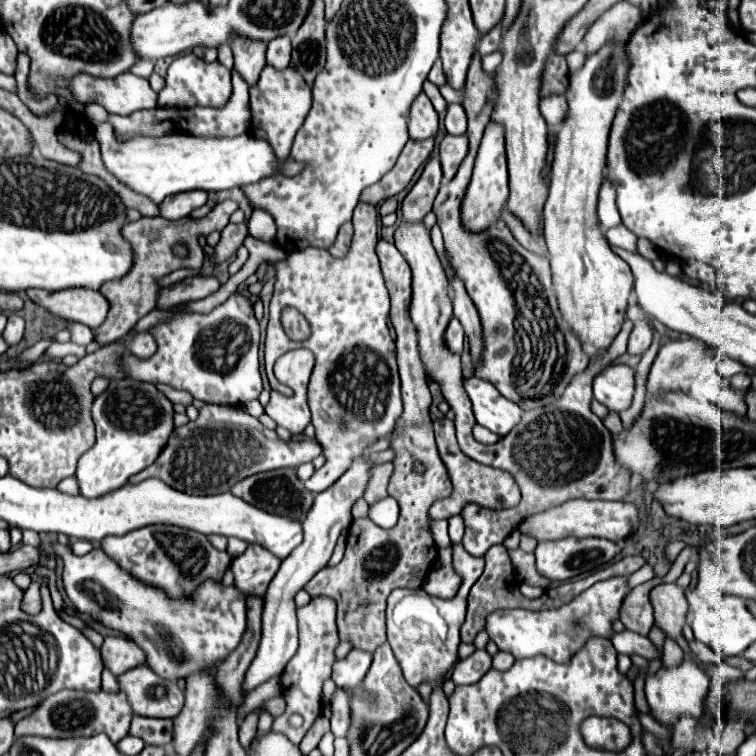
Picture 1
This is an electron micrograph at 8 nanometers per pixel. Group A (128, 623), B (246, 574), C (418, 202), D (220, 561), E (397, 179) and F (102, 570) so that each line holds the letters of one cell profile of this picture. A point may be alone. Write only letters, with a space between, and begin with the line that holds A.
A F
B
C
D
E

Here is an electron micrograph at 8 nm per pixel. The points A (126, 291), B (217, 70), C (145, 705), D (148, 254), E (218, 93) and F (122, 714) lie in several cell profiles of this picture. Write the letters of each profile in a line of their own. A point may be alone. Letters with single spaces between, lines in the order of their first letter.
A D
B E
C
F

